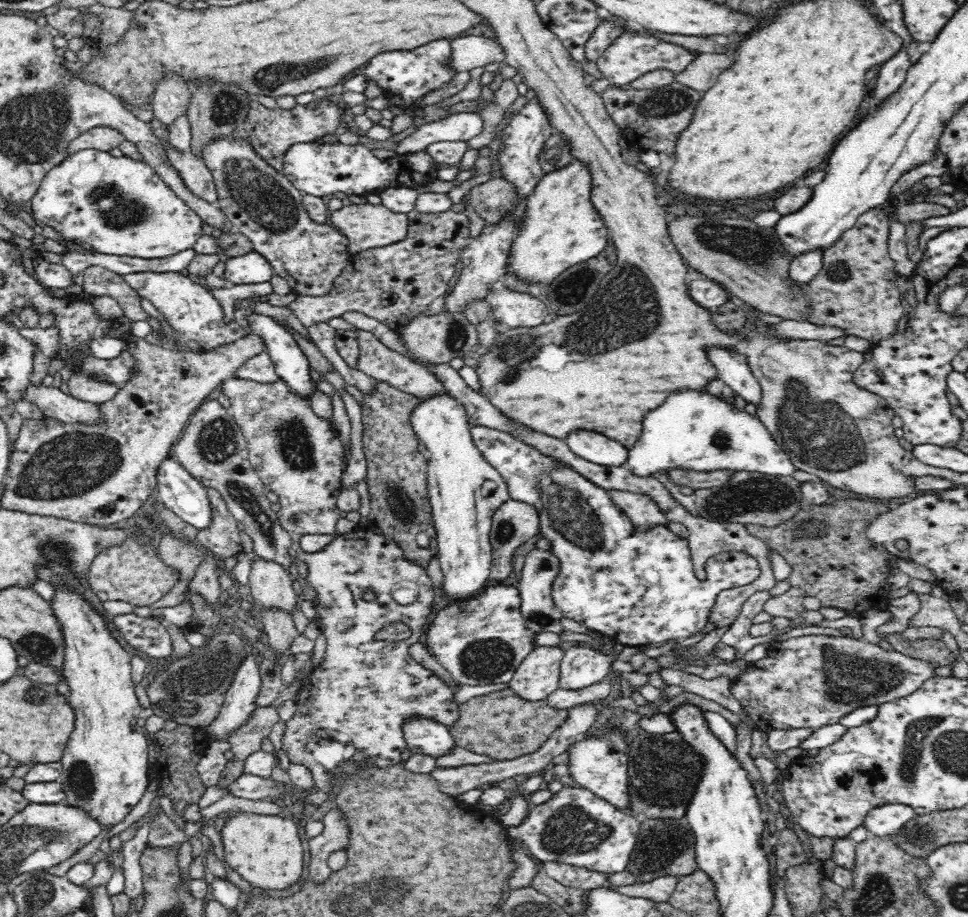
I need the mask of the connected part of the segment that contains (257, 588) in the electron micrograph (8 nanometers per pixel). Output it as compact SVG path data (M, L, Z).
M256 556L250 560L248 585L259 607L292 613L297 594L292 587L294 579L287 569L273 560Z

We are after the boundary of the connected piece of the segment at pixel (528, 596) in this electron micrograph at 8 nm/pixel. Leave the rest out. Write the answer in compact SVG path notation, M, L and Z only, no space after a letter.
M532 550L525 557L525 562L521 570L520 582L517 589L520 591L518 599L521 606L521 615L525 623L525 627L529 630L537 632L556 632L559 634L564 630L560 625L560 619L563 617L561 611L557 608L552 600L551 588L552 580L556 578L558 571L557 559L549 550Z

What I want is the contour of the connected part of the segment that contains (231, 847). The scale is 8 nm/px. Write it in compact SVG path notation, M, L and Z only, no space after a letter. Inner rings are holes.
M234 813L220 830L224 858L252 887L263 890L284 890L300 880L304 870L304 848L298 828L292 819L278 815Z

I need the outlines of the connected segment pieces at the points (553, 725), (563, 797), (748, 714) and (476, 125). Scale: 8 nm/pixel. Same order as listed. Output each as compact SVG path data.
M509 687L458 705L458 718L448 728L456 745L495 761L508 761L536 752L566 718L566 709L550 707L546 699L526 700Z
M564 787L558 793L553 794L544 804L532 808L518 826L507 827L507 834L512 839L522 840L540 864L545 862L564 863L610 876L627 870L627 864L635 849L639 826L640 822L632 815L624 813L622 809L618 809L615 805L596 796L591 790L580 787Z
M804 635L798 637L792 637L788 640L780 643L774 643L769 655L766 658L760 658L756 662L747 662L746 668L738 676L731 679L730 693L732 696L740 702L742 707L742 714L738 714L740 720L744 722L754 722L754 729L774 729L774 730L788 730L788 729L819 729L829 724L836 724L840 718L849 712L852 712L855 708L863 706L874 706L884 704L884 702L890 702L896 700L896 698L904 698L914 691L918 690L923 682L926 682L929 678L935 675L935 666L931 662L926 662L924 659L912 658L911 656L902 654L898 651L885 650L880 645L872 645L863 640L854 639L851 636L843 637L831 636L831 635Z
M461 112L453 114L442 119L425 123L419 127L414 134L410 134L408 138L404 138L400 142L400 146L396 148L398 155L407 155L410 153L424 151L428 145L436 142L454 142L469 141L484 132L483 120L476 112Z

